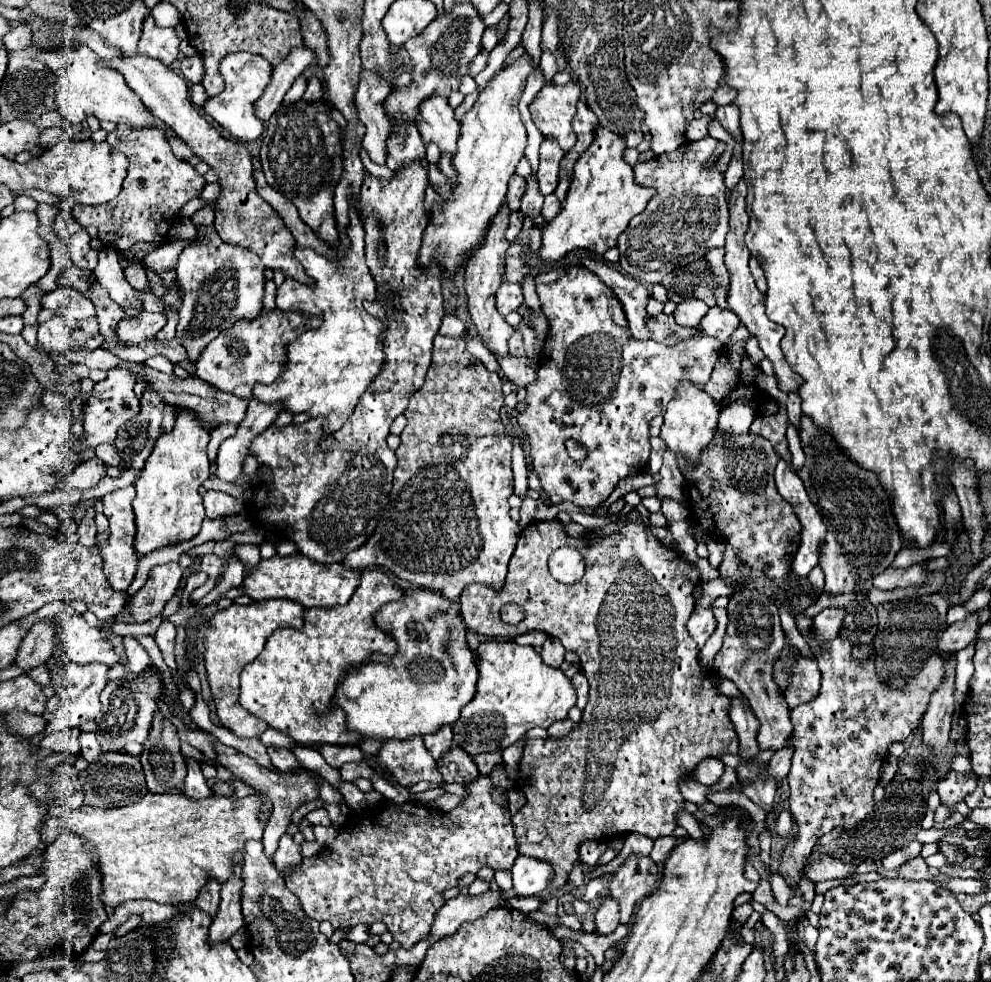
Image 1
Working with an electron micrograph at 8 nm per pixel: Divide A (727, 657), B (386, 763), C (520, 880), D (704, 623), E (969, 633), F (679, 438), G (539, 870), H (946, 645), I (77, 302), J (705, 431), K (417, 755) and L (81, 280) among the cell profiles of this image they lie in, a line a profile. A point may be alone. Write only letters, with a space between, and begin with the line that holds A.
A
B K
C G
D
E H
F J
I
L

